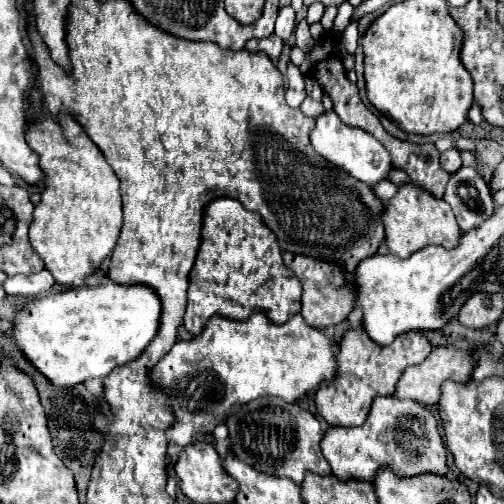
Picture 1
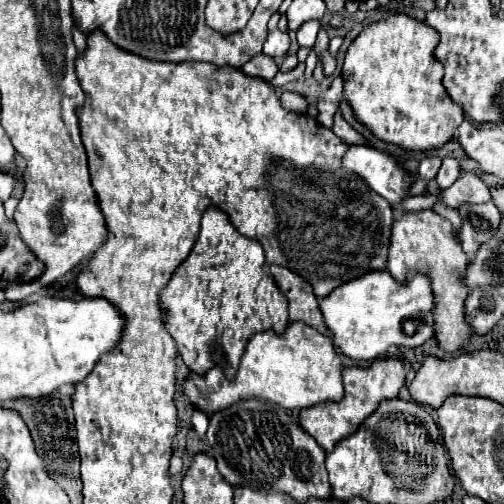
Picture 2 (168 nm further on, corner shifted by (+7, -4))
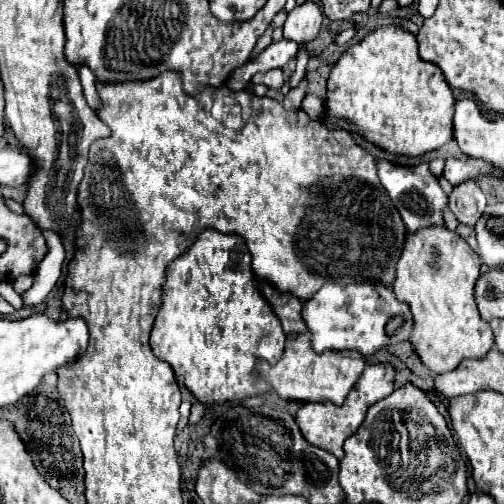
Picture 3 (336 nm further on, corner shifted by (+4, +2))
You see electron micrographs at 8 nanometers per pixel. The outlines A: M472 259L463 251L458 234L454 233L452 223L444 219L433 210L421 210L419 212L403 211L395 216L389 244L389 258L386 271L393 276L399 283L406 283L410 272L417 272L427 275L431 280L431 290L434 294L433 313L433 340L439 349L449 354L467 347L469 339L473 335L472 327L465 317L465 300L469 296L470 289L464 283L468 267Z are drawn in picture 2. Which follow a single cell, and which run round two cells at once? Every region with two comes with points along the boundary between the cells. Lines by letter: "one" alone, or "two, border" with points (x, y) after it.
A: one

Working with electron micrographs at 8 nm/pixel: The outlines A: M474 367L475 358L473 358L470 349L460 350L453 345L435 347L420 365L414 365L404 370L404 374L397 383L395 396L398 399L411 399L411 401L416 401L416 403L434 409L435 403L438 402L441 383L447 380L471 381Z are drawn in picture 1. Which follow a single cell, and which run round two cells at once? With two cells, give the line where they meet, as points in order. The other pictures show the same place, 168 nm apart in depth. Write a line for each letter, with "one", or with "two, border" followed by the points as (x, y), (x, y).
A: one

